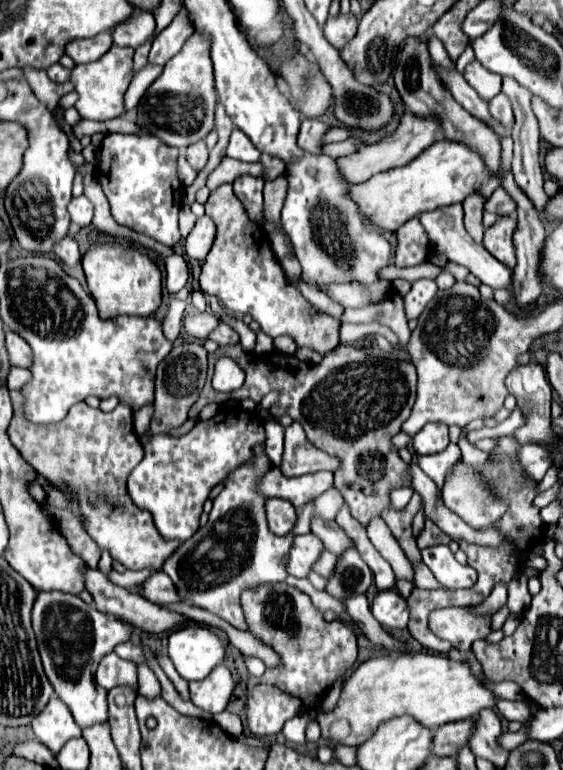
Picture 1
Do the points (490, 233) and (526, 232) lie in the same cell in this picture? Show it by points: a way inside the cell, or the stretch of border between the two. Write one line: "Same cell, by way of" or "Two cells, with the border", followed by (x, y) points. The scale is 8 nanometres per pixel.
Two cells, with the border (512, 269), (516, 266), (516, 248), (513, 242), (513, 234), (516, 230), (516, 220), (513, 216)

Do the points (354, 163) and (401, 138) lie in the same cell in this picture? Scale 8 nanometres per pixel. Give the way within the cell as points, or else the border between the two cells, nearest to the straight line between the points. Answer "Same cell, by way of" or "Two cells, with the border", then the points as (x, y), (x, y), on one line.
Same cell, by way of (378, 156)

